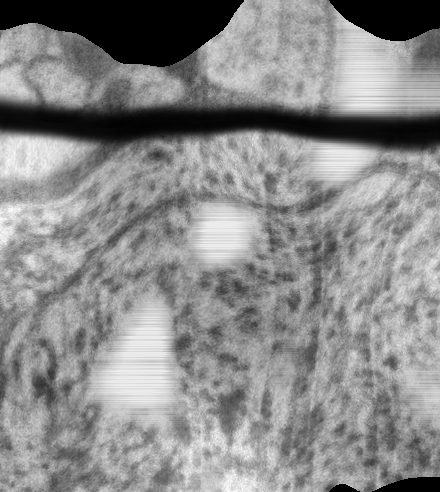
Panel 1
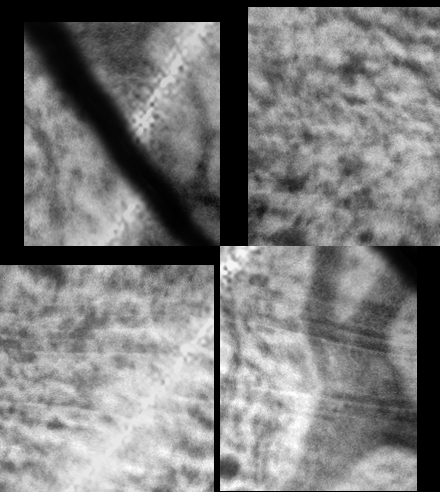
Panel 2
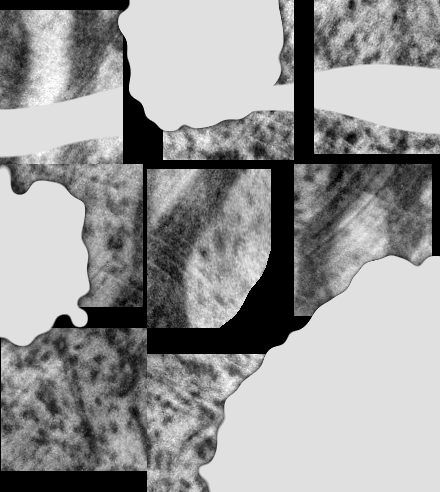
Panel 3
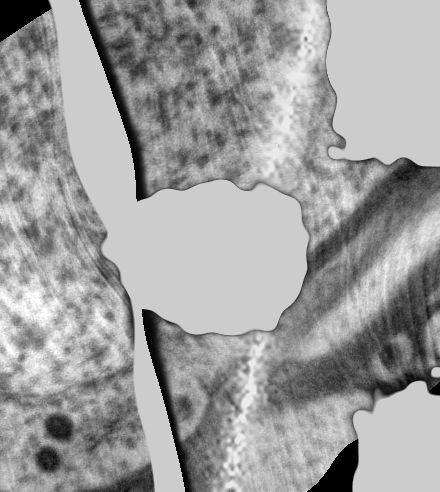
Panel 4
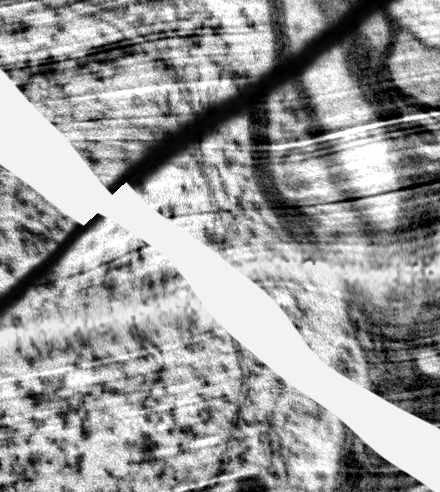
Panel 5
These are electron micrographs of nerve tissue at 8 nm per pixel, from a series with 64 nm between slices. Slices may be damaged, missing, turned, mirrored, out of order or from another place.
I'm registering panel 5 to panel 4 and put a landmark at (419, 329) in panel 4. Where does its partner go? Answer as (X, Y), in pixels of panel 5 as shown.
(403, 95)

